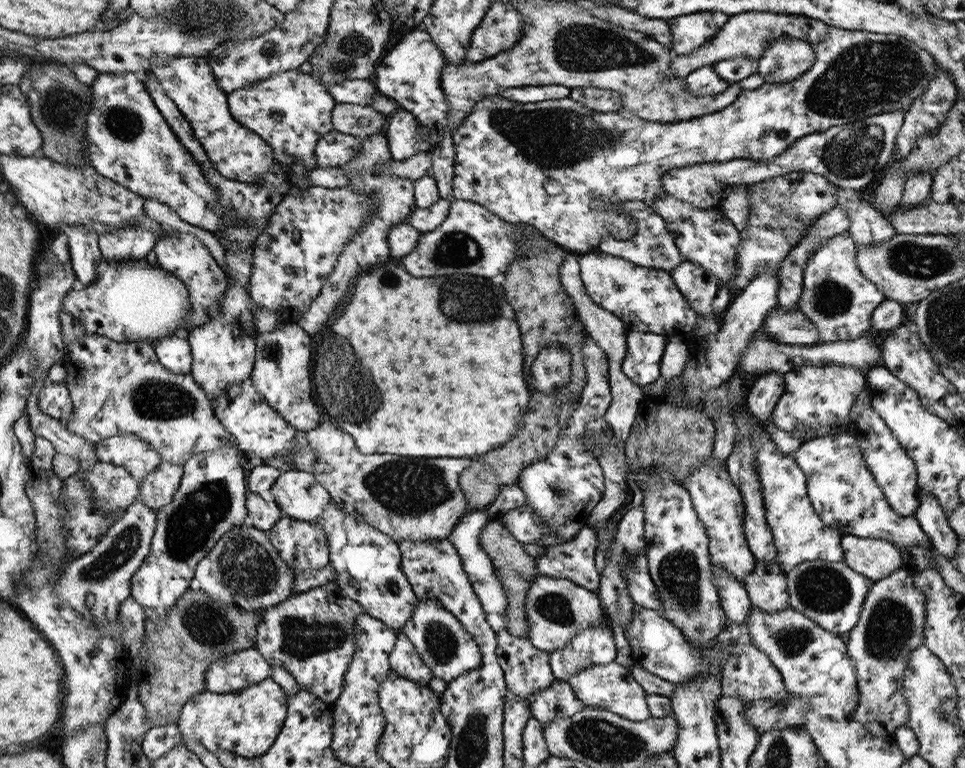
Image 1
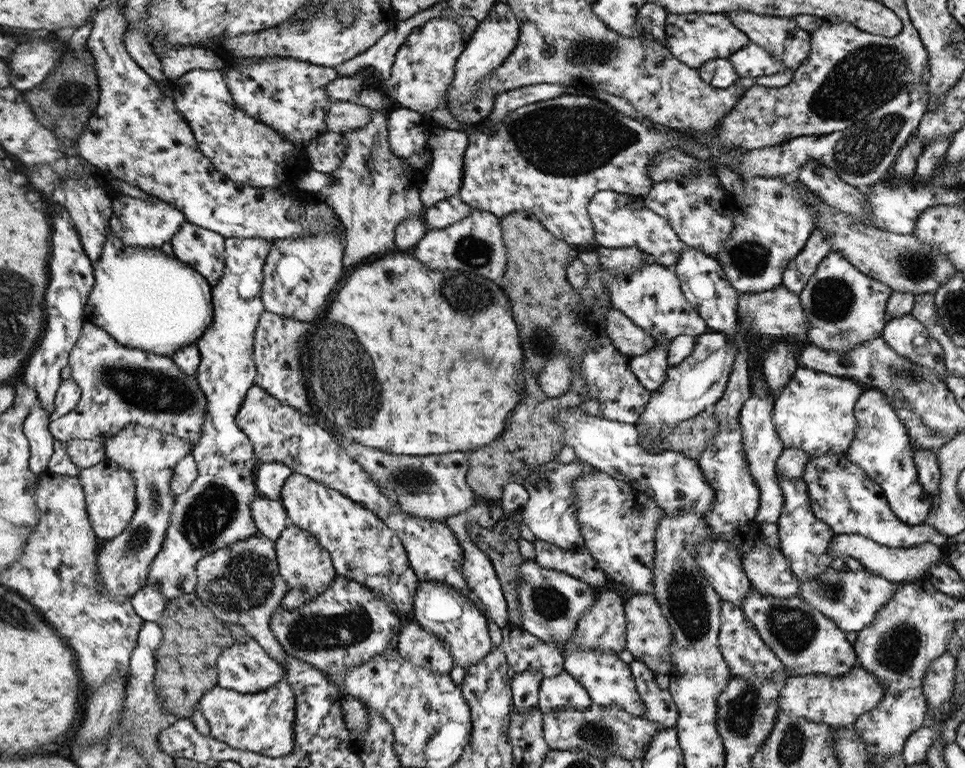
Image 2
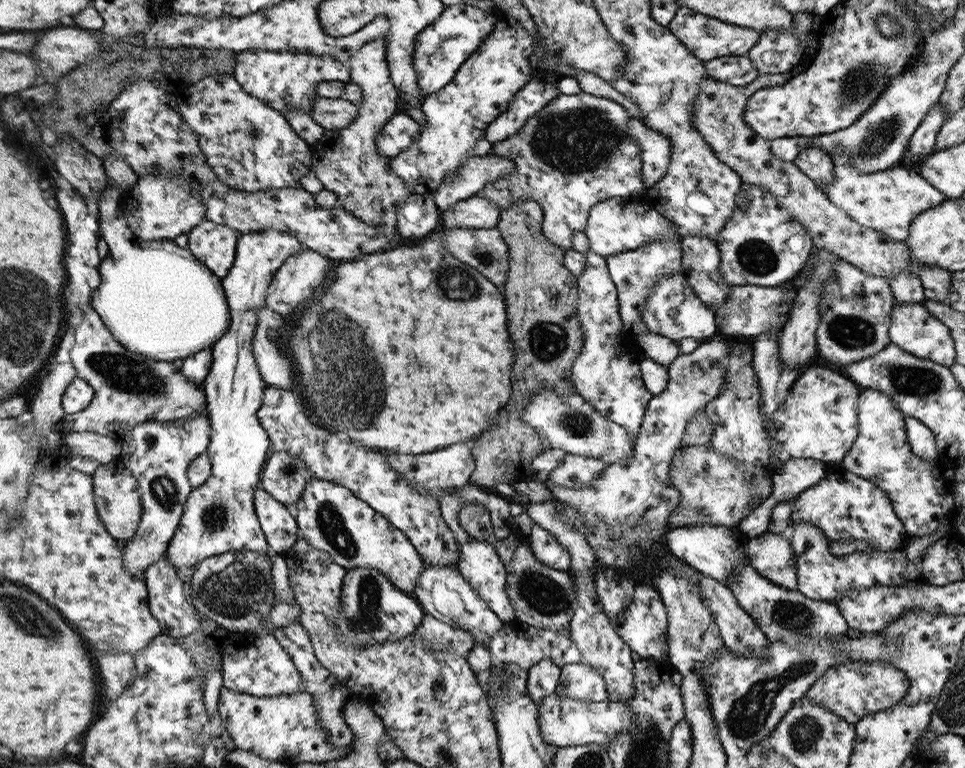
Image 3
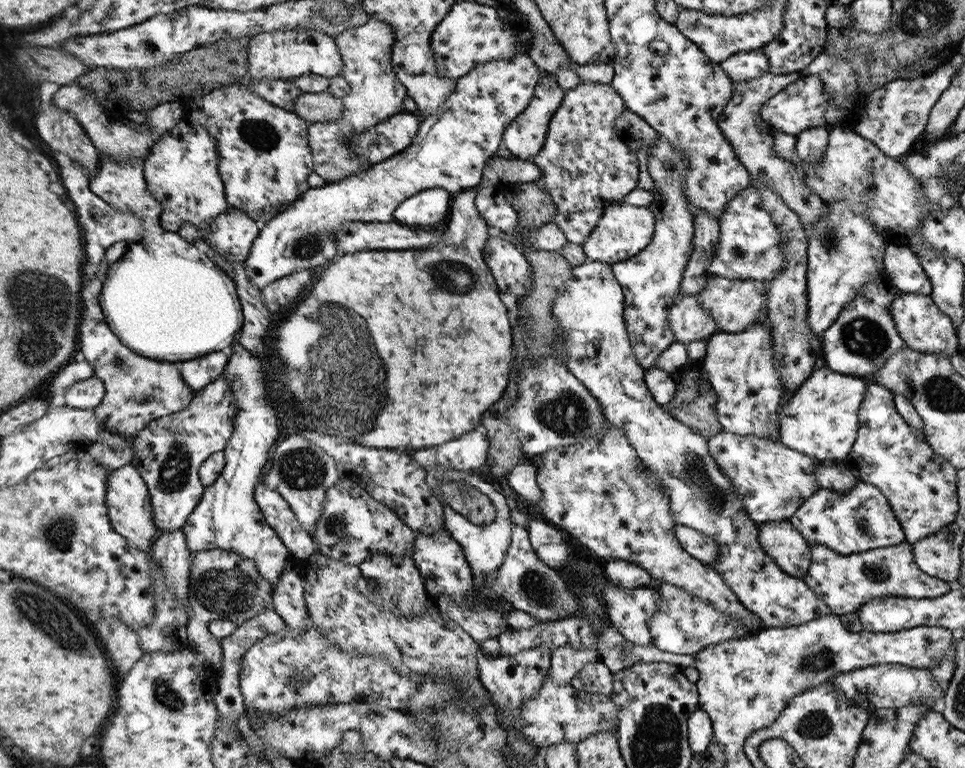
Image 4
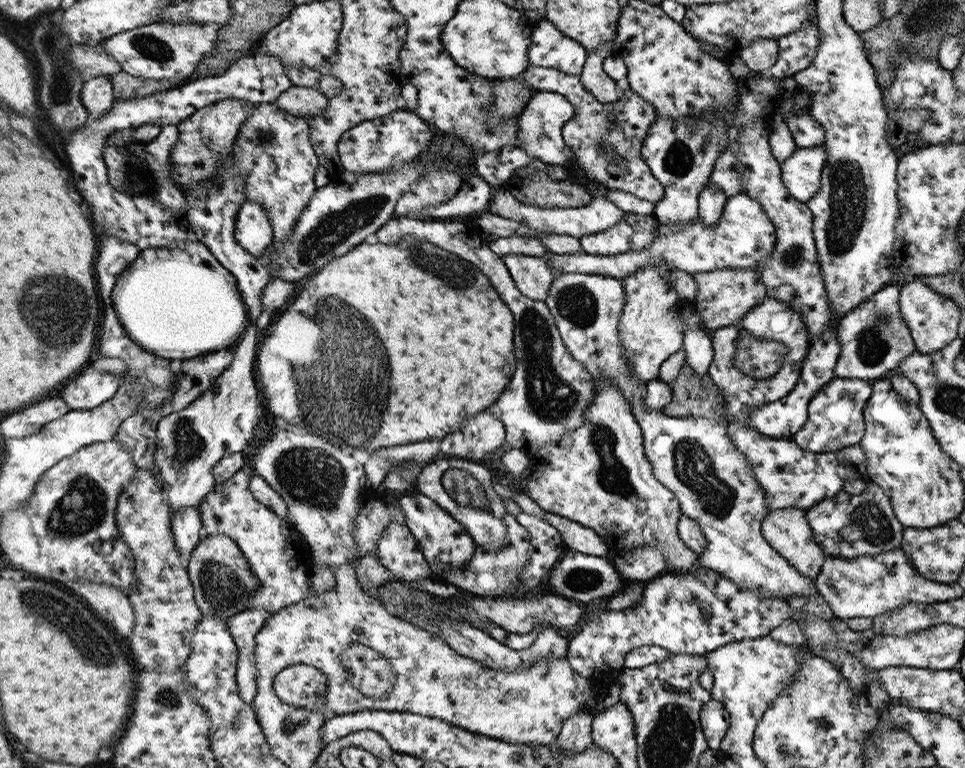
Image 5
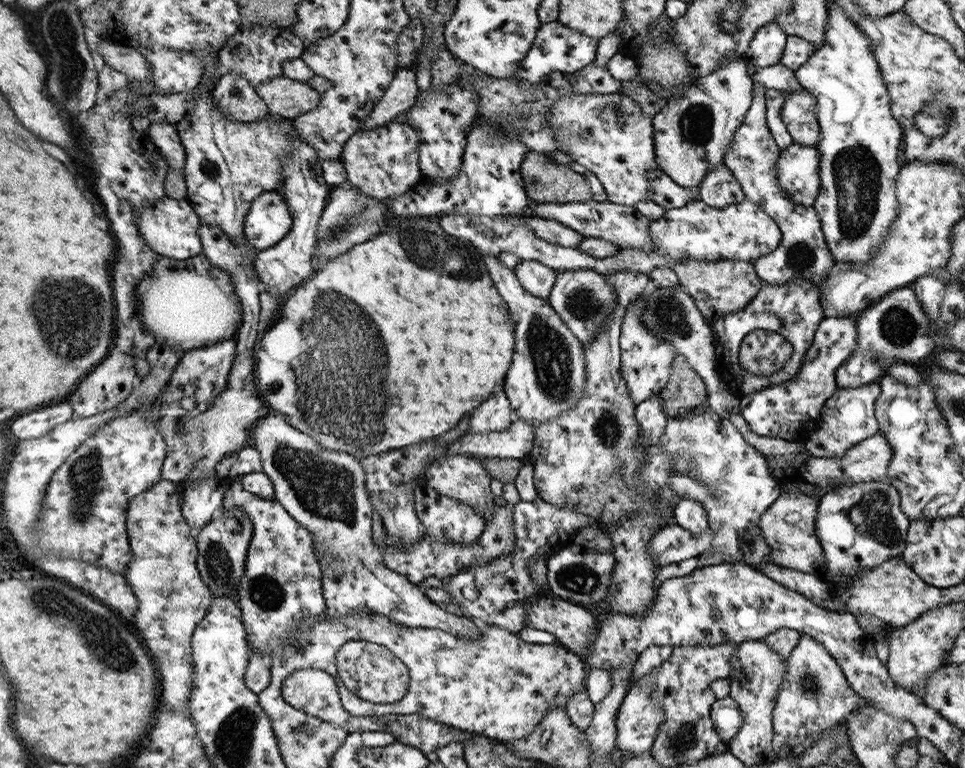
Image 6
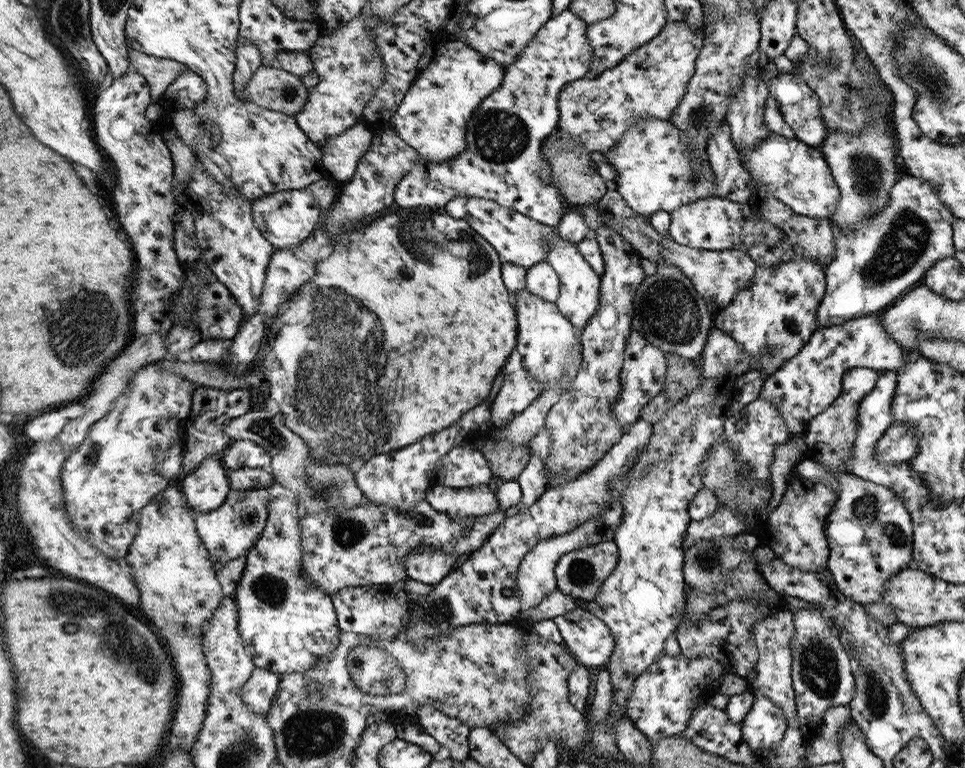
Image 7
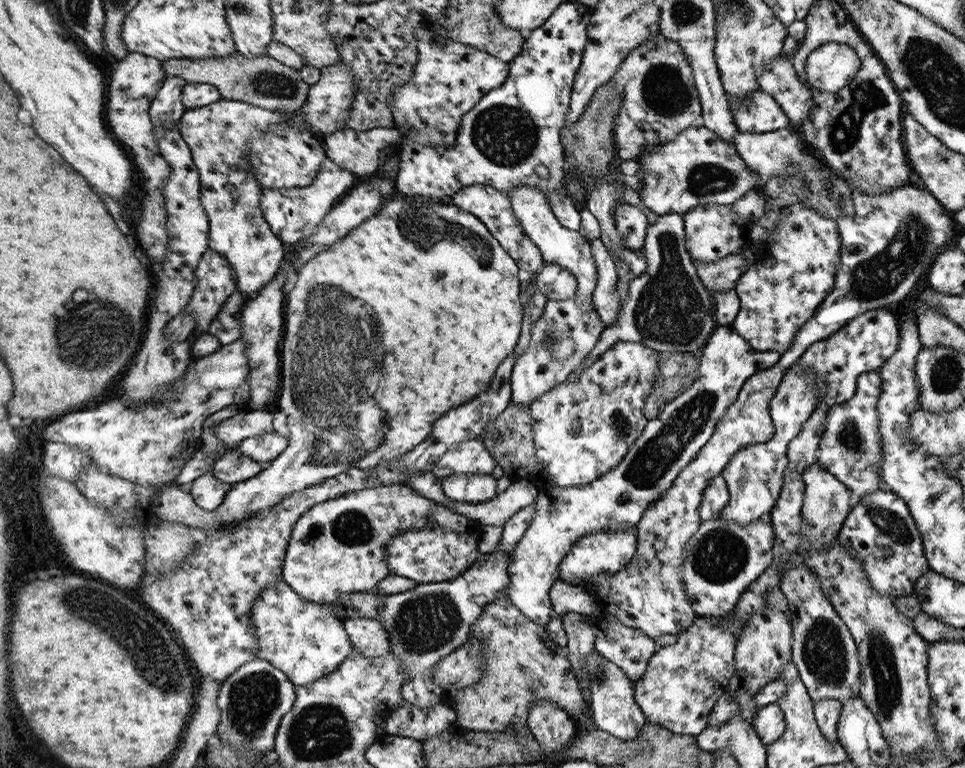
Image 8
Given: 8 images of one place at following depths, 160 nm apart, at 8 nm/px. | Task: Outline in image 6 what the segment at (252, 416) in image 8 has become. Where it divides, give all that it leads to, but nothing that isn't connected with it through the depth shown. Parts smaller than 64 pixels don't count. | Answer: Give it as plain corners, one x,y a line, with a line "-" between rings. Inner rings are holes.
264,416
252,430
251,445
260,453
263,471
269,476
275,490
275,500
284,505
286,512
294,517
313,535
313,548
321,554
320,565
324,585
325,612
333,617
343,617
350,613
366,612
368,609
389,616
393,623
407,627
434,627
452,632
458,638
476,640
483,634
483,625
464,616
448,613
432,602
406,577
386,568
383,564
381,548
372,540
372,509
369,492
365,485
365,468
354,456
344,452
324,449
309,434
284,422
284,416

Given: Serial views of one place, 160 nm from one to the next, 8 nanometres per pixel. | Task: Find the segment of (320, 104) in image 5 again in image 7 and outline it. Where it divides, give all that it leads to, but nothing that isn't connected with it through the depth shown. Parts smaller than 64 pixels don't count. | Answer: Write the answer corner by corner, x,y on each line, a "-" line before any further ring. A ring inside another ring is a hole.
261,66
245,89
250,102
288,115
296,116
309,100
309,89
300,77
280,67

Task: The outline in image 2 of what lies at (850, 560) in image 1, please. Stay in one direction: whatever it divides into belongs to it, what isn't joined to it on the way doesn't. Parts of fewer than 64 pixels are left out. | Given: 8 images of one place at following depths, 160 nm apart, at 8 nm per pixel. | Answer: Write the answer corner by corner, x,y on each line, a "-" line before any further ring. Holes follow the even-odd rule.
835,534
831,543
831,553
833,557
854,557
854,560
858,560
863,564
866,571
894,583
912,582
920,578
925,579
927,570
933,564
945,561
946,557
946,554
941,551
941,547
932,544
932,542
924,542
924,544
918,544
918,546
911,546
910,548
888,548
888,546
882,546
861,534

